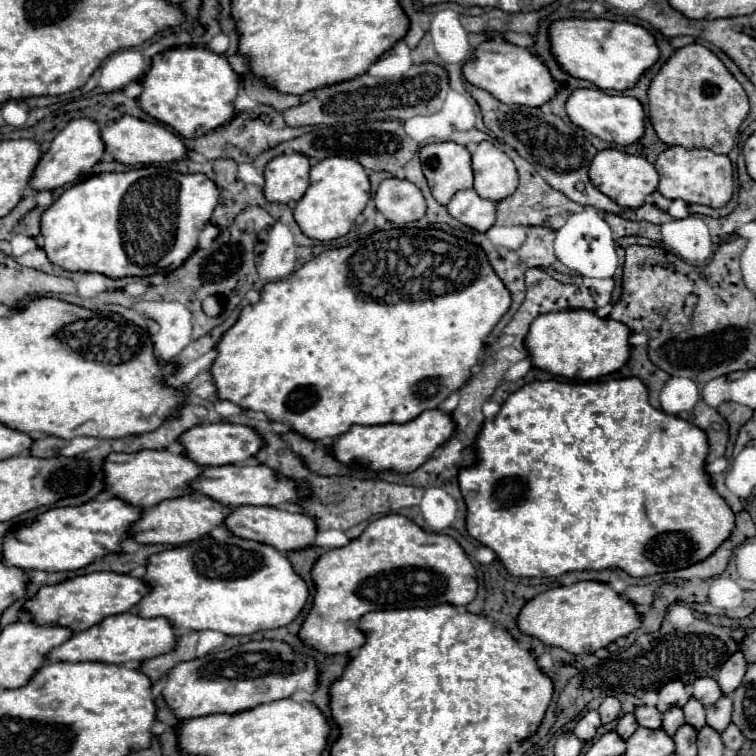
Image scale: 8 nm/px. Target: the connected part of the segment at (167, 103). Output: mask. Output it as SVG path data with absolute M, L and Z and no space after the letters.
M171 48L167 54L153 58L149 72L141 78L143 92L137 98L145 114L161 124L171 126L181 138L203 136L227 124L233 114L233 100L239 88L239 76L223 54L213 54L207 48Z

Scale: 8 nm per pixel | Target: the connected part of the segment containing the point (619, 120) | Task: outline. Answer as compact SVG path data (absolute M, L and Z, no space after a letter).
M577 88L567 98L565 110L567 110L569 120L575 126L583 128L585 132L589 132L589 134L593 134L593 136L597 136L605 142L619 144L619 146L629 146L643 136L643 126L645 126L643 106L631 96L607 94L599 88Z

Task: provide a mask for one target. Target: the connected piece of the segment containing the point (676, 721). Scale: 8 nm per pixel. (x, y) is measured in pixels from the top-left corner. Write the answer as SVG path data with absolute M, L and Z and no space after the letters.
M669 708L667 712L663 712L663 730L669 736L673 736L681 724L685 724L685 716L681 708Z

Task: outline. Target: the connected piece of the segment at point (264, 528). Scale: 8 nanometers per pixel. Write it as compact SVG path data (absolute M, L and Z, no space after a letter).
M237 506L237 508L233 508L233 512L229 512L229 520L225 520L225 528L233 536L269 544L269 546L277 548L279 552L293 552L293 550L307 548L317 534L315 522L309 516L305 516L301 512L279 510L273 506Z

